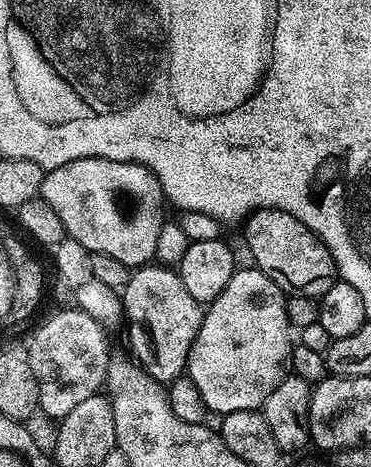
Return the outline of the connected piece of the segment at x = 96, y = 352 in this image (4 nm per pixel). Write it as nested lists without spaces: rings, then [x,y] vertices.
[[[70,308],[71,310],[59,310],[51,314],[31,334],[31,342],[26,343],[29,352],[29,360],[33,364],[33,376],[37,376],[39,385],[39,410],[47,413],[54,420],[61,420],[77,408],[77,404],[89,400],[89,396],[100,393],[104,389],[107,380],[107,367],[113,361],[111,350],[107,347],[107,338],[104,327],[93,316],[89,316],[84,310]]]

